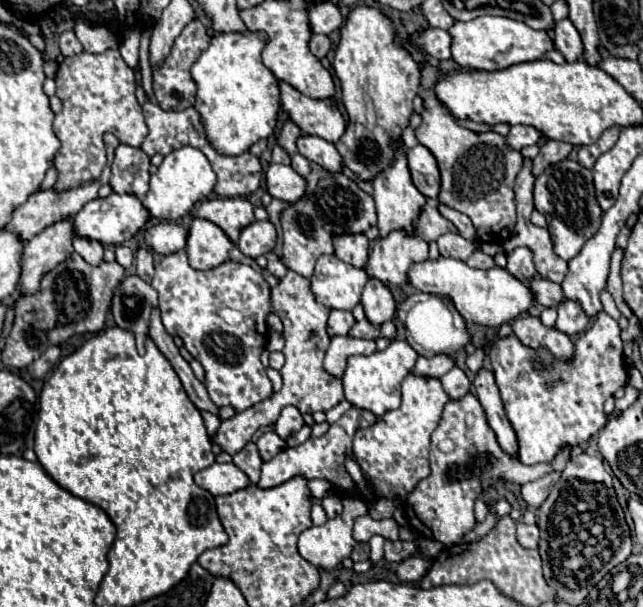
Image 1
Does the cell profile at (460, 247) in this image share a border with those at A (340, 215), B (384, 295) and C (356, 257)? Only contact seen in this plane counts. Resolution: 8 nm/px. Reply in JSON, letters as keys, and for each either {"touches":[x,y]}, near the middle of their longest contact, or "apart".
{"A":"apart","B":"apart","C":"apart"}

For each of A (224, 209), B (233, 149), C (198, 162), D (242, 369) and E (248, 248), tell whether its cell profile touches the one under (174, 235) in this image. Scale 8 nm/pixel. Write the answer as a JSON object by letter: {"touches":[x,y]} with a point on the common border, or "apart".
{"A":"apart","B":"apart","C":{"touches":[167,220]},"D":{"touches":[170,253]},"E":"apart"}

